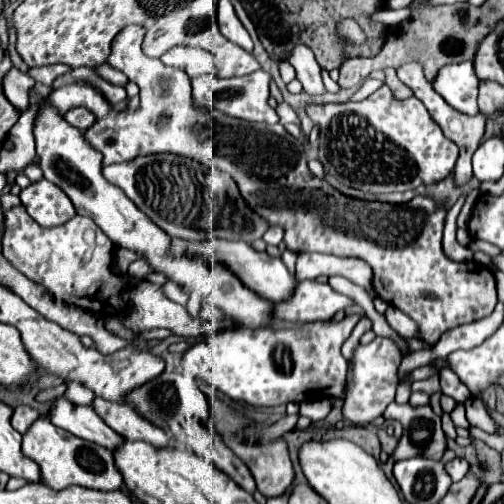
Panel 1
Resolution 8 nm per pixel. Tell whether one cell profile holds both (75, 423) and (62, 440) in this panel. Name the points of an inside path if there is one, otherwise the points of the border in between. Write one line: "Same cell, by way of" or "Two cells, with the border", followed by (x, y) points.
Two cells, with the border (53, 421), (63, 430), (88, 440)

